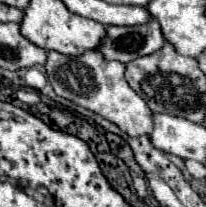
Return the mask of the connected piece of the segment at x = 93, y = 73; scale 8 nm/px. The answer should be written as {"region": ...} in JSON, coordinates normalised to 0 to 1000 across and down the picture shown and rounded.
{"region":[[[427,242],[398,271],[233,251],[233,300],[223,300],[223,367],[282,464],[330,473],[359,502],[485,551],[495,570],[553,589],[592,638],[612,638],[641,667],[728,647],[748,599],[748,541],[631,425],[631,406],[602,377],[602,348],[612,319],[592,300],[515,290],[476,242]]]}

